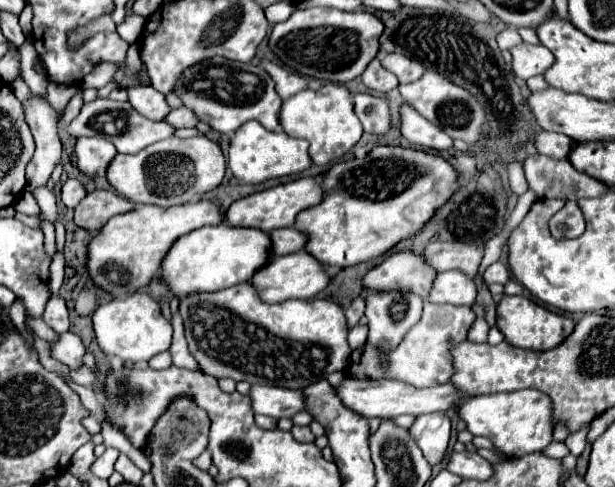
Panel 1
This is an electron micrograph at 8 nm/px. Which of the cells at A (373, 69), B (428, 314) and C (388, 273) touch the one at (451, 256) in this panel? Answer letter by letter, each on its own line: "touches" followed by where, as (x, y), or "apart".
A: apart
B: apart
C: touches (432, 266)

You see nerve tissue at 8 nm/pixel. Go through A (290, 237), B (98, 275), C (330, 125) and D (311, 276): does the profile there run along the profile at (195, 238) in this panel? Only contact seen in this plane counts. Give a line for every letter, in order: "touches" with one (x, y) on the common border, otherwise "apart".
A: touches (269, 244)
B: touches (181, 236)
C: apart
D: touches (259, 268)

